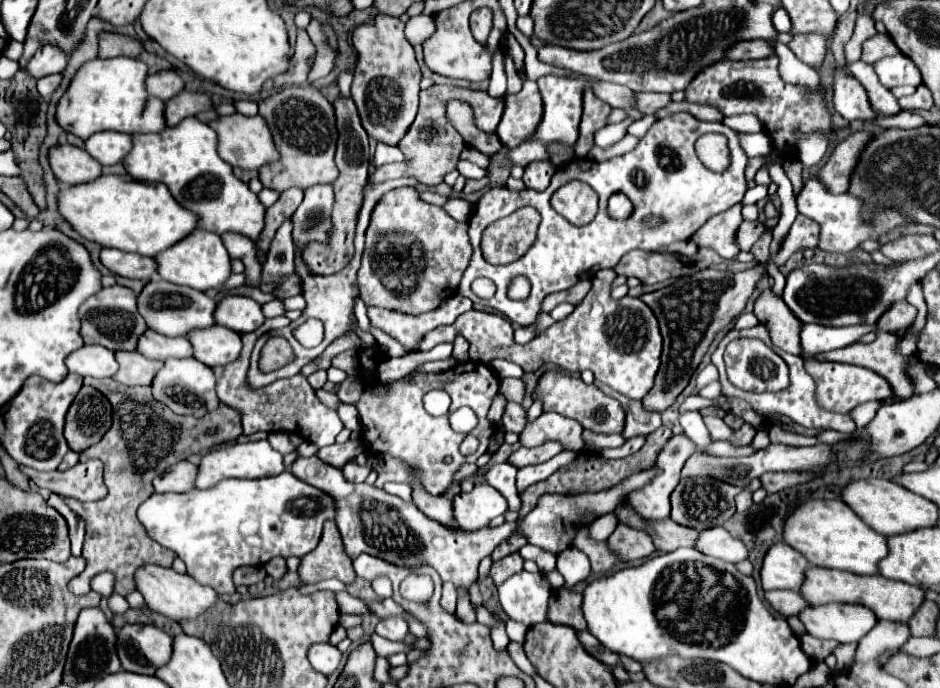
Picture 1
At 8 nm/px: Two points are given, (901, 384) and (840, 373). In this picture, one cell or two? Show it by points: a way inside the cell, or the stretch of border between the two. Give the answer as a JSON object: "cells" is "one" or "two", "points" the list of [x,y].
{"cells":"two","points":[[815,358],[820,361],[852,364],[853,366],[866,368],[880,374],[887,380],[889,386],[892,386],[895,399]]}

